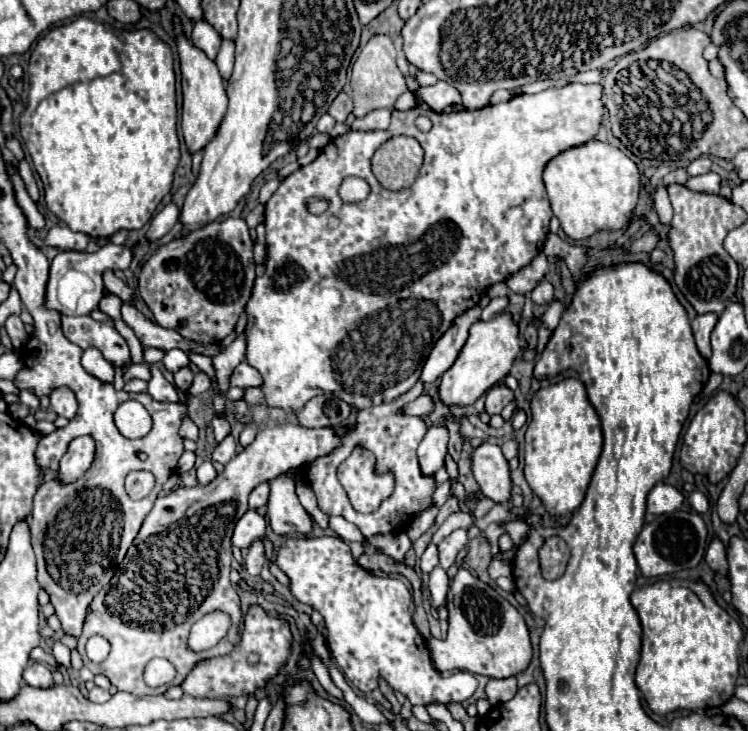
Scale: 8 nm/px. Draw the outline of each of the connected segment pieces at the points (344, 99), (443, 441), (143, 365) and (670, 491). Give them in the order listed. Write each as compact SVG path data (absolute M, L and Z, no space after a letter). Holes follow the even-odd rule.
M341 92L341 94L333 100L333 104L331 104L331 108L329 108L329 114L331 114L337 122L345 122L347 116L351 114L351 110L353 110L353 102L351 102L349 94L347 94L347 92Z
M445 426L429 428L425 438L419 444L417 456L419 456L421 474L435 476L437 470L443 466L443 460L447 456L447 428Z
M139 362L139 364L133 364L127 372L125 372L125 382L131 380L131 378L141 378L141 380L151 380L151 364L147 362ZM147 370L149 370L149 376L147 376Z
M655 484L653 490L647 496L647 514L645 514L645 522L655 520L655 516L661 516L663 512L673 512L683 504L683 494L669 486L669 484Z

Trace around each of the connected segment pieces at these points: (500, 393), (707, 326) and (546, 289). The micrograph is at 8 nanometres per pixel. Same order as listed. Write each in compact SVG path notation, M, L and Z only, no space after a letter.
M495 386L487 392L487 400L485 400L485 412L489 416L493 414L501 414L501 410L513 400L513 392L505 386Z
M701 314L695 320L691 320L691 328L693 328L693 336L695 336L697 350L707 360L711 358L709 336L711 336L711 330L715 328L715 324L717 324L717 314Z
M543 280L543 282L539 282L537 284L537 288L531 292L531 298L533 298L533 302L535 304L549 304L551 300L553 300L553 286L547 282L547 280Z

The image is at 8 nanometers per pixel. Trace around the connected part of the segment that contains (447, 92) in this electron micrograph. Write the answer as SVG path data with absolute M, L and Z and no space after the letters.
M437 82L435 86L421 88L419 96L435 112L443 112L451 104L461 104L461 94L447 82Z

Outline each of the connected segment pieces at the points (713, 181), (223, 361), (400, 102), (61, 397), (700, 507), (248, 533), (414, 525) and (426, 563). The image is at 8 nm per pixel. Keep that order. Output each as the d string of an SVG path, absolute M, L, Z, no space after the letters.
M707 172L701 176L693 176L685 182L685 186L693 192L707 192L707 194L719 194L719 176L715 172Z
M241 332L219 356L215 356L213 360L213 368L215 368L215 378L217 378L217 392L221 396L227 394L229 390L229 378L233 374L233 370L245 360L245 346L247 346L247 336L245 332Z
M407 90L403 96L397 98L393 110L411 110L411 108L415 108L415 94L411 94L411 92Z
M59 386L59 388L53 388L51 394L51 408L59 414L59 416L65 416L65 418L73 418L75 412L77 412L77 398L73 394L73 390L65 388L65 386Z
M693 491L688 495L688 501L692 509L699 514L704 514L709 509L707 497L700 491Z
M247 510L235 526L233 546L249 548L251 542L263 538L263 534L265 534L265 518L259 516L255 510Z
M427 508L423 514L415 516L415 520L409 524L407 528L407 536L413 542L416 541L423 533L427 532L433 524L435 524L435 518L437 518L437 512L439 508Z
M427 546L425 554L421 556L421 570L423 570L423 574L429 574L437 564L439 564L437 546Z

